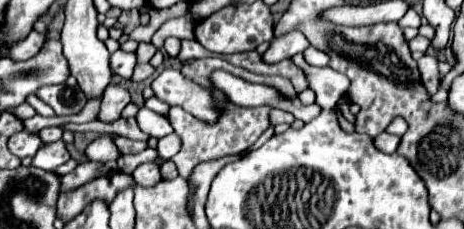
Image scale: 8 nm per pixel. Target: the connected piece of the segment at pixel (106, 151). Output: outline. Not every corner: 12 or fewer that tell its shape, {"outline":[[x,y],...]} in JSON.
{"outline":[[99,136],[85,148],[87,160],[117,160],[119,150],[109,136]]}

